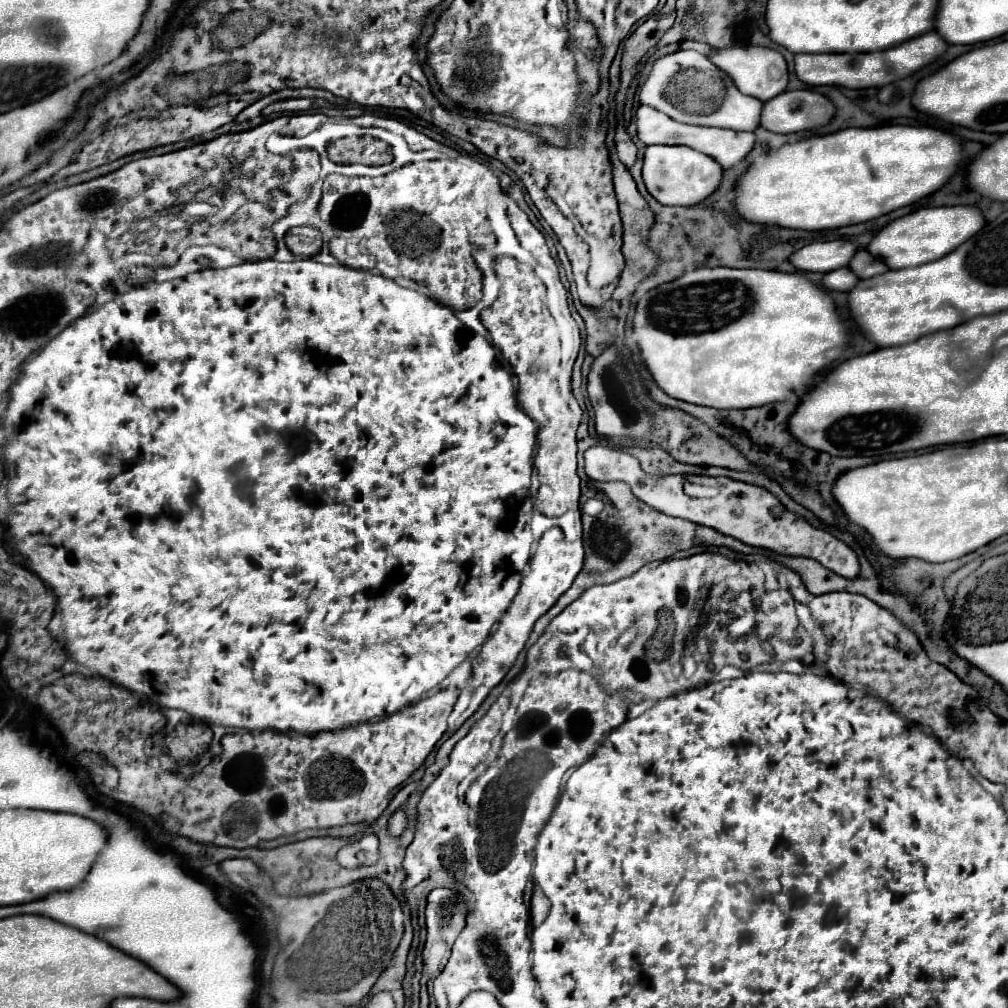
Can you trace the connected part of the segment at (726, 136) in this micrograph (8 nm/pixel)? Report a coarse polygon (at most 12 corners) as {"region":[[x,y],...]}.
{"region":[[639,106],[637,138],[681,144],[723,168],[753,148],[753,132],[689,126]]}

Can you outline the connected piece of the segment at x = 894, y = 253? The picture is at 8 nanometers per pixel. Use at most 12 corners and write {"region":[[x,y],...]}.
{"region":[[971,206],[921,208],[867,244],[893,270],[939,260],[983,228]]}

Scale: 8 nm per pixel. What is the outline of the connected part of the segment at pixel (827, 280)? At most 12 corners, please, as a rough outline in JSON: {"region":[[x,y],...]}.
{"region":[[847,268],[827,272],[825,290],[847,292],[859,280]]}

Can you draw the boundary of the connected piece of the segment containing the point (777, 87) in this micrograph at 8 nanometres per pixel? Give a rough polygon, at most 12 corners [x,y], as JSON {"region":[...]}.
{"region":[[763,46],[711,48],[735,86],[767,102],[785,92],[785,58]]}

